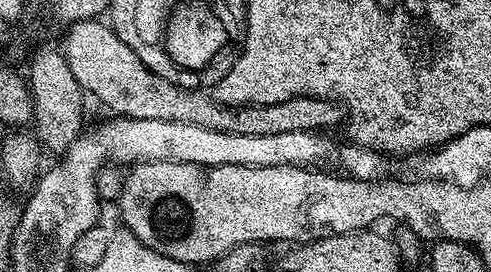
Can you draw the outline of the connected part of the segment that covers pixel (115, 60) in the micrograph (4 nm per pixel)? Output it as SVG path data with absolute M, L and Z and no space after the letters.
M82 19L65 28L66 40L60 46L61 54L72 69L72 77L83 92L95 95L115 116L144 121L184 121L184 125L200 125L228 133L304 133L305 131L329 132L343 122L344 108L332 99L317 99L301 95L279 103L256 103L228 107L215 99L206 89L182 88L163 75L149 71L139 61L137 53L120 41L109 26L98 19Z

